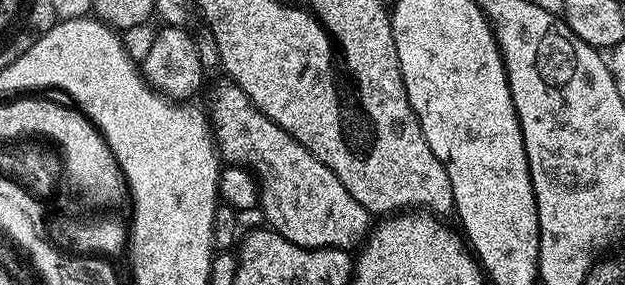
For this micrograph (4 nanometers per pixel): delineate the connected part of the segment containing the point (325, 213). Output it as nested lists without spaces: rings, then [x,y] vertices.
[[[226,83],[211,97],[209,120],[213,126],[213,136],[219,150],[219,156],[227,165],[242,165],[251,170],[259,182],[258,208],[263,209],[263,217],[268,226],[280,233],[289,243],[297,243],[302,249],[346,249],[355,251],[366,242],[372,228],[373,217],[368,213],[349,191],[345,191],[345,183],[325,167],[293,135],[289,135],[276,121],[269,119],[234,83]]]

